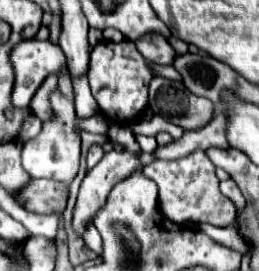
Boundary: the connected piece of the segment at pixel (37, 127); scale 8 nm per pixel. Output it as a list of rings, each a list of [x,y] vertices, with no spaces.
[[[31,114],[31,116],[25,120],[25,124],[23,124],[23,130],[21,130],[21,134],[19,134],[19,142],[25,144],[29,138],[35,138],[39,132],[41,132],[41,120]]]

